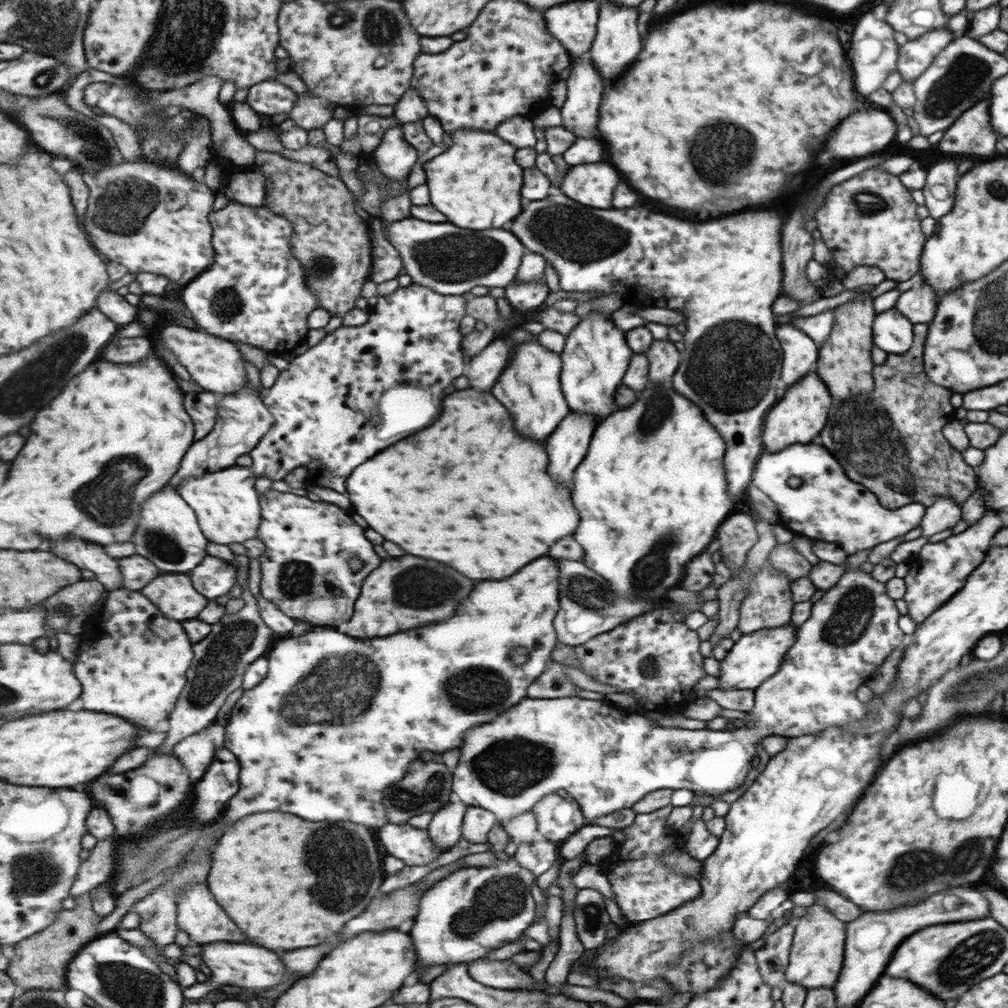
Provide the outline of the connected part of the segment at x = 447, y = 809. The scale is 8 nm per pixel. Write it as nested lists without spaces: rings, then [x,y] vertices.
[[[454,797],[434,814],[428,832],[438,851],[453,848],[463,838],[462,827],[468,807],[460,798]]]

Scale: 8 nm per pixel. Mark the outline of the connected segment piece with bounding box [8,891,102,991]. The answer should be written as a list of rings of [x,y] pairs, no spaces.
[[[92,891],[82,894],[72,909],[58,912],[51,926],[15,945],[14,957],[9,960],[8,974],[25,991],[31,989],[66,991],[69,989],[68,964],[85,946],[85,942],[94,941],[101,936],[95,933],[95,926],[101,922],[101,919],[102,917],[94,911]]]

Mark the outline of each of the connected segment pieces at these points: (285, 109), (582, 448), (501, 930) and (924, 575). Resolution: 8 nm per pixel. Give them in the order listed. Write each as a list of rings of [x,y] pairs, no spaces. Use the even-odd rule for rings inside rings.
[[[266,80],[249,89],[246,101],[260,114],[290,114],[296,107],[299,94],[278,80]]]
[[[571,410],[546,444],[550,454],[550,475],[561,484],[571,486],[571,490],[574,490],[575,471],[587,452],[596,423],[591,413]]]
[[[512,856],[507,860],[497,860],[495,866],[459,869],[450,877],[435,883],[422,896],[420,911],[411,929],[413,932],[409,932],[412,937],[415,936],[415,948],[419,948],[419,970],[433,964],[471,962],[519,938],[536,920],[535,900],[531,896],[531,888],[537,882],[538,876]]]
[[[984,509],[983,516],[963,532],[951,534],[940,542],[927,541],[916,555],[909,558],[910,568],[902,578],[905,585],[902,599],[906,604],[907,616],[912,618],[916,625],[947,602],[966,583],[969,573],[983,562],[987,546],[991,545],[991,538],[1000,526],[998,512]]]

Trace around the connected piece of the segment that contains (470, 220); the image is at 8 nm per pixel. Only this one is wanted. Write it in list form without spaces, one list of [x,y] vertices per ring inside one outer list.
[[[462,128],[451,134],[453,148],[423,164],[434,208],[455,226],[469,230],[497,230],[523,211],[523,167],[515,160],[518,148],[494,131]]]

